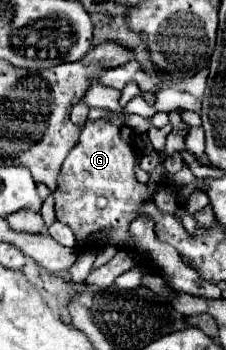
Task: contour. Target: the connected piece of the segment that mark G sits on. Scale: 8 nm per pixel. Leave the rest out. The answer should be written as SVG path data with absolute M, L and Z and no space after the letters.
M121 117L109 121L107 119L87 121L81 131L79 143L71 149L71 153L61 165L57 189L53 193L55 215L59 221L67 223L73 229L75 237L79 239L79 245L85 245L85 241L91 241L93 245L93 233L101 229L113 231L107 243L113 243L119 249L131 245L127 227L133 219L137 219L139 203L151 199L147 187L141 185L135 177L133 147L119 137L121 127L123 127Z

